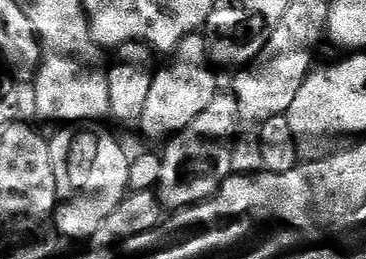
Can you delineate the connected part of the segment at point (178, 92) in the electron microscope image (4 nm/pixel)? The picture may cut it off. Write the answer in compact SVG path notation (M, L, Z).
M194 34L183 38L177 49L168 53L166 60L169 61L153 73L151 91L139 121L142 134L147 139L158 142L170 140L175 134L179 134L183 126L191 123L202 110L207 110L211 98L219 95L218 73L210 61L209 51L205 49L204 35Z

